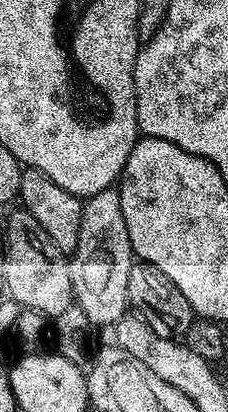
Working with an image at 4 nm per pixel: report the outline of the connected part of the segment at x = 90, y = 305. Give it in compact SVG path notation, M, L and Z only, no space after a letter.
M114 186L106 187L96 195L86 196L77 245L70 252L69 262L74 306L81 308L96 328L110 328L128 314L127 290L133 252L129 229L125 225L125 213L121 213L121 197Z

